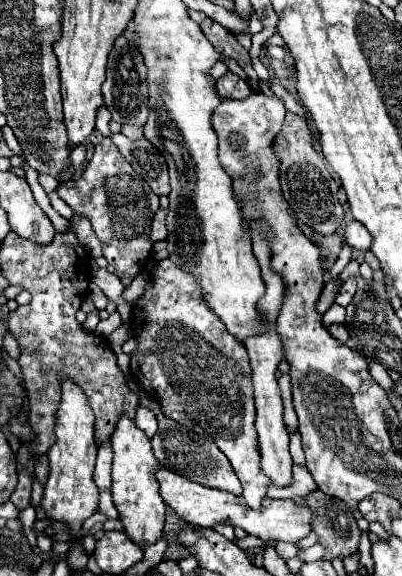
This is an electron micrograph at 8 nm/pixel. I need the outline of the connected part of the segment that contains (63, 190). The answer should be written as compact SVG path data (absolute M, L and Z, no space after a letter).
M109 137L95 145L91 161L77 179L59 183L57 195L75 213L91 221L91 227L101 241L103 257L109 265L115 267L115 275L127 287L151 257L153 243L149 239L149 231L155 211L159 209L159 197L149 189L143 177L133 171L133 167L125 161Z

